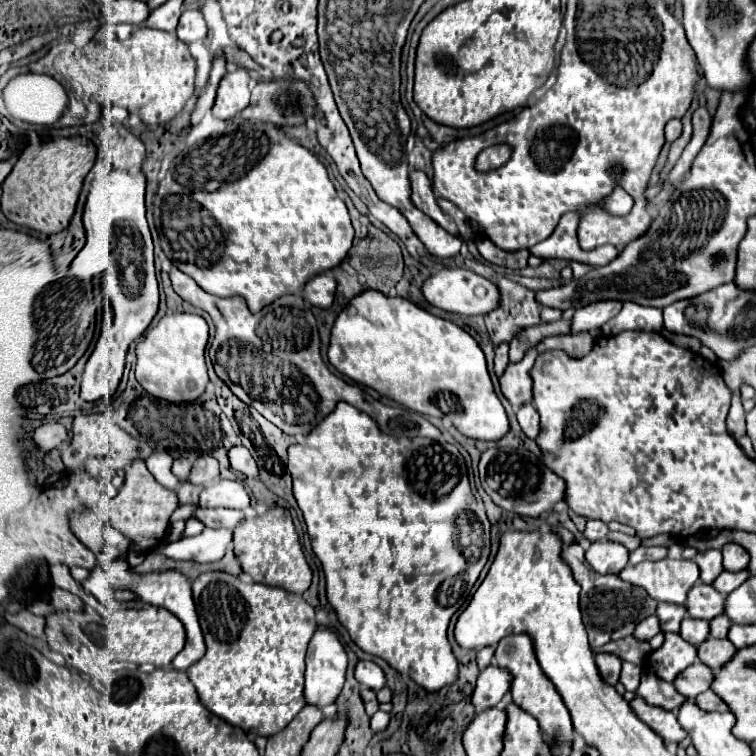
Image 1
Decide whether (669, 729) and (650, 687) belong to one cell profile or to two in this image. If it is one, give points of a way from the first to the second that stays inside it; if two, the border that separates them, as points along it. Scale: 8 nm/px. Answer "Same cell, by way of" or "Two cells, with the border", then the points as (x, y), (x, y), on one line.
Two cells, with the border (637, 696), (641, 697), (646, 703), (648, 703), (648, 705), (653, 705), (654, 707), (661, 707), (666, 711), (671, 711), (672, 713), (676, 714)

